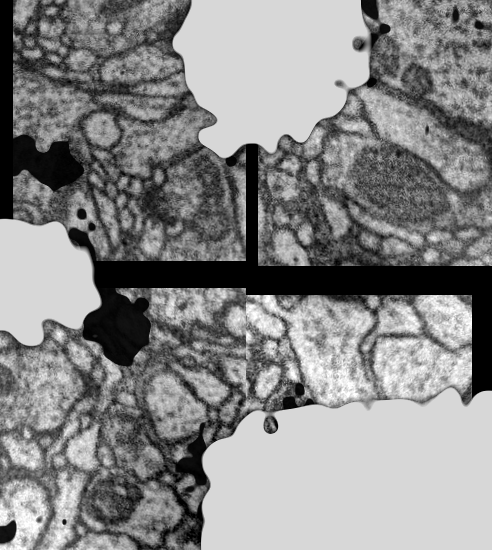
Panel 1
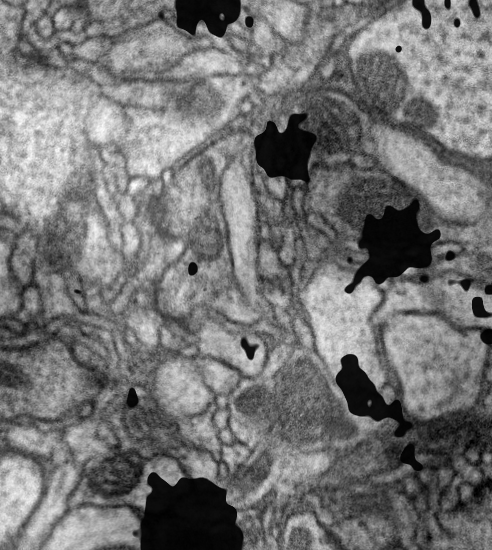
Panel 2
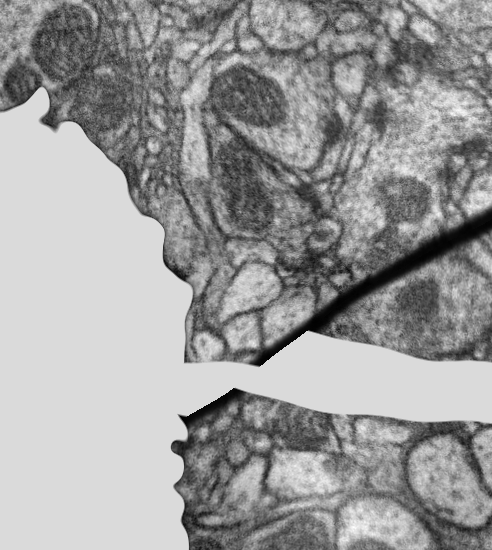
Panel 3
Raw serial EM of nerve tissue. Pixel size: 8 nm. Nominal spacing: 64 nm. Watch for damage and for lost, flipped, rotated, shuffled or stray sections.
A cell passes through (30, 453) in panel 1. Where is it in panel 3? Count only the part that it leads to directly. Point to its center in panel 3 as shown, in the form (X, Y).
(378, 430)

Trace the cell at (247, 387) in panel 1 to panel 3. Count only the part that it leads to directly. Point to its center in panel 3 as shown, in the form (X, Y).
(256, 286)

